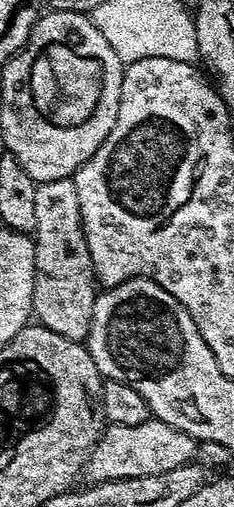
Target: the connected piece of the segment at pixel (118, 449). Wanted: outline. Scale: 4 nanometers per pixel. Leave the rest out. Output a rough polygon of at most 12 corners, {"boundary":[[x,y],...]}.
{"boundary":[[152,417],[109,425],[85,462],[95,484],[194,462],[198,440]]}

